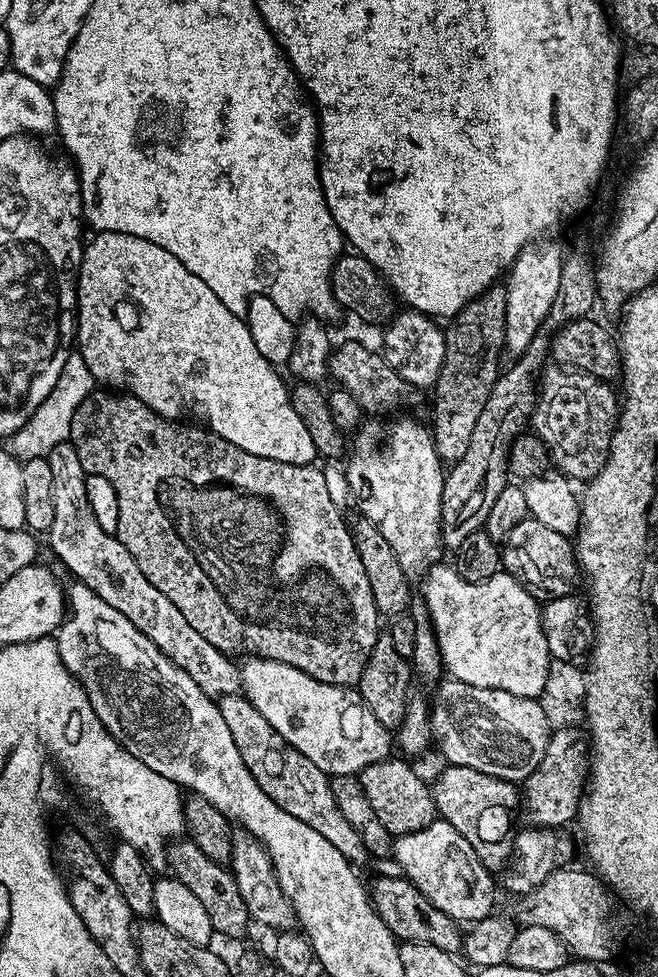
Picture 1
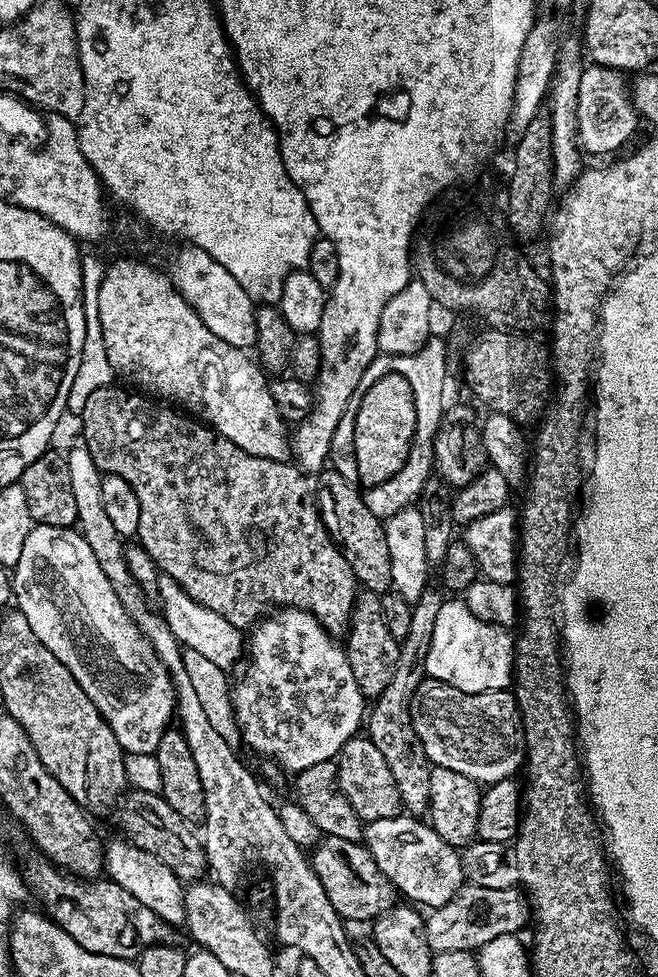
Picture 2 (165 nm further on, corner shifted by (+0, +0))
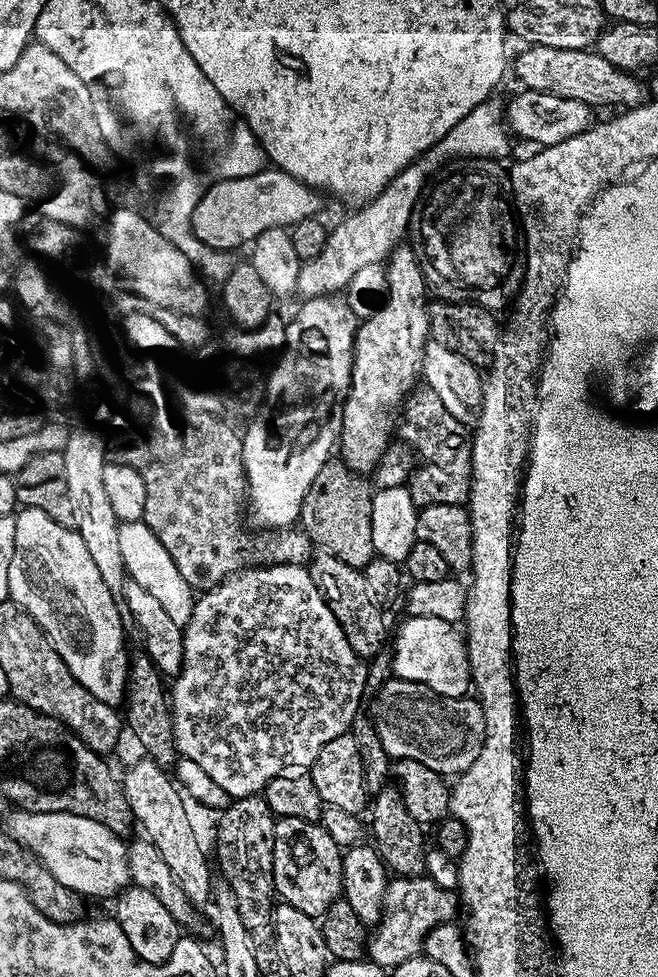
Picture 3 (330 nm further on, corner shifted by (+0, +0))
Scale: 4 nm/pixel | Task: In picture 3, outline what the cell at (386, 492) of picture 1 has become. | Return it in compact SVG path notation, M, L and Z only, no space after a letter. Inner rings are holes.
M397 246L386 261L386 271L388 286L382 300L384 305L380 309L377 307L369 311L368 315L359 321L356 329L352 347L352 381L338 412L338 456L357 474L371 473L382 456L385 450L384 443L391 439L390 432L392 427L398 424L398 415L400 409L403 409L408 393L417 387L424 346L430 340L430 296L426 291L424 272L420 269L419 260L416 259L416 251L411 246Z

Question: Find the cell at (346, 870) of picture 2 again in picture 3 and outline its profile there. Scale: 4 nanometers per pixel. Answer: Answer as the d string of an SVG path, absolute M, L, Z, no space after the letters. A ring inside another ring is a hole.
M282 816L274 826L272 886L283 903L302 910L302 914L320 918L344 891L342 848L335 844L320 822Z

